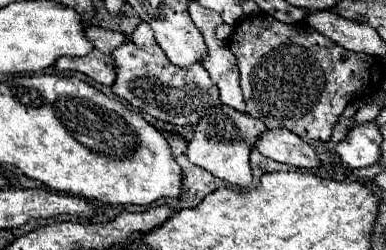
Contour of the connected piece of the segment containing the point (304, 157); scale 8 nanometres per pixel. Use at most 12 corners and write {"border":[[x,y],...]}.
{"border":[[267,130],[255,148],[275,162],[319,168],[317,152],[289,130]]}

